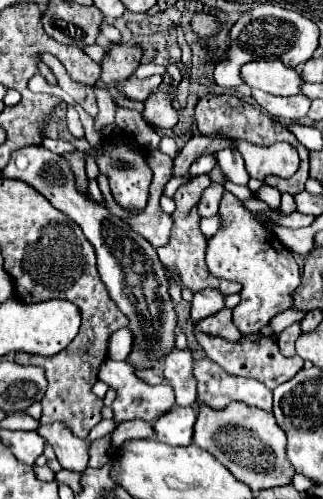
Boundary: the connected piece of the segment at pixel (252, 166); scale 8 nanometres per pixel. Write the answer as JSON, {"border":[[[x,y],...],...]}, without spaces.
{"border":[[[235,141],[235,147],[241,151],[249,175],[259,181],[263,181],[267,175],[291,177],[299,167],[299,155],[289,143],[259,147],[247,141]]]}

